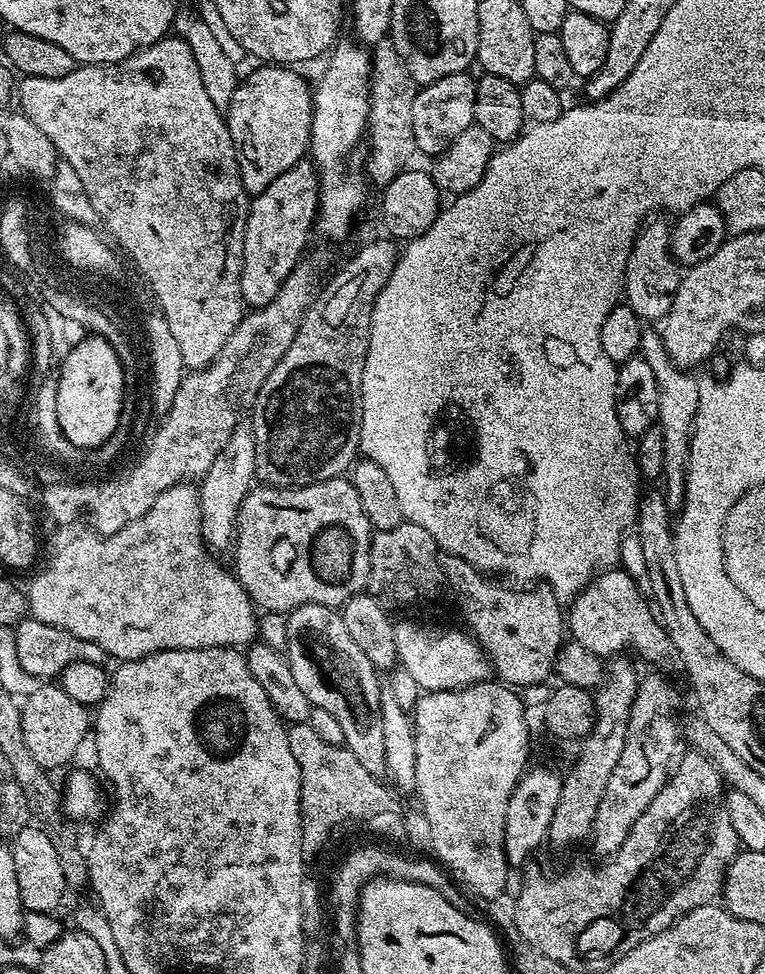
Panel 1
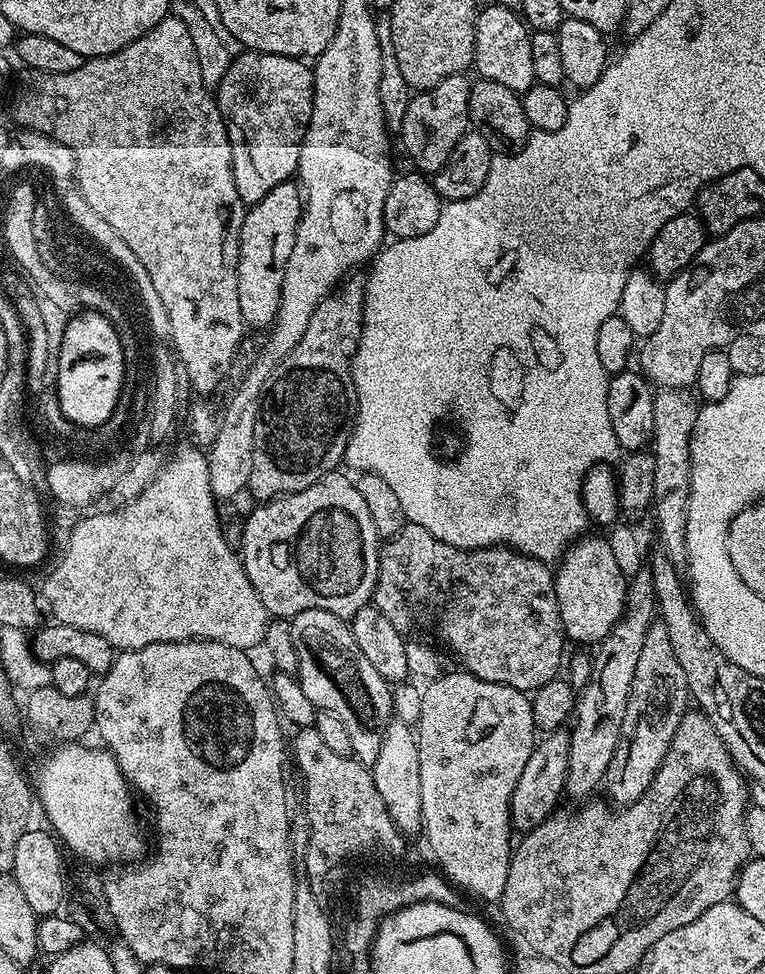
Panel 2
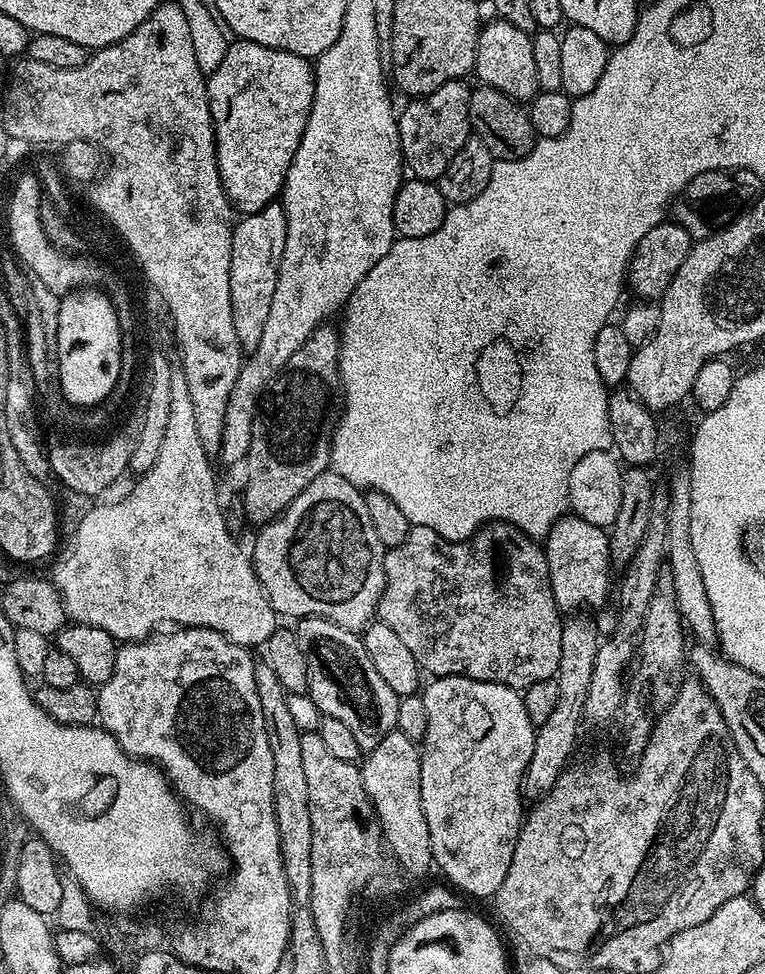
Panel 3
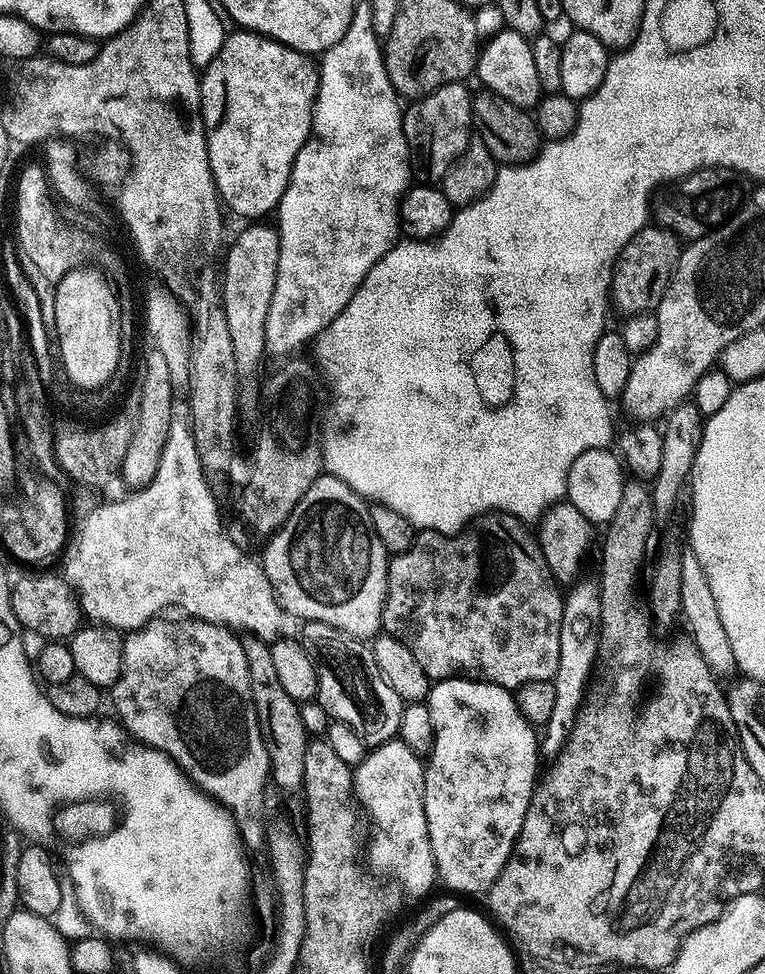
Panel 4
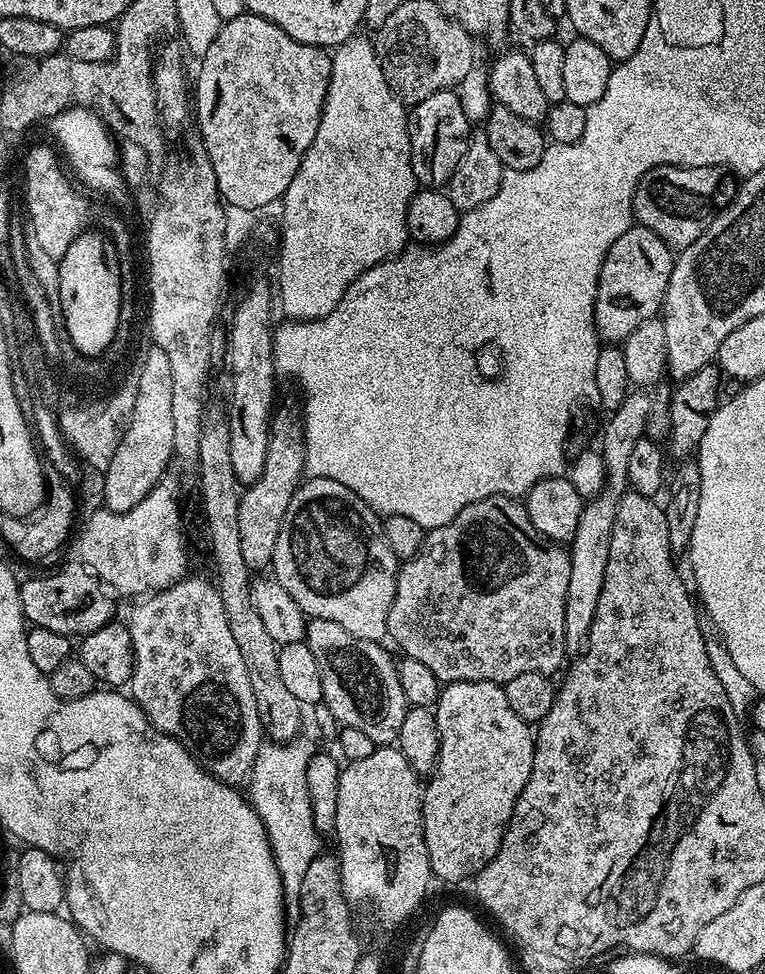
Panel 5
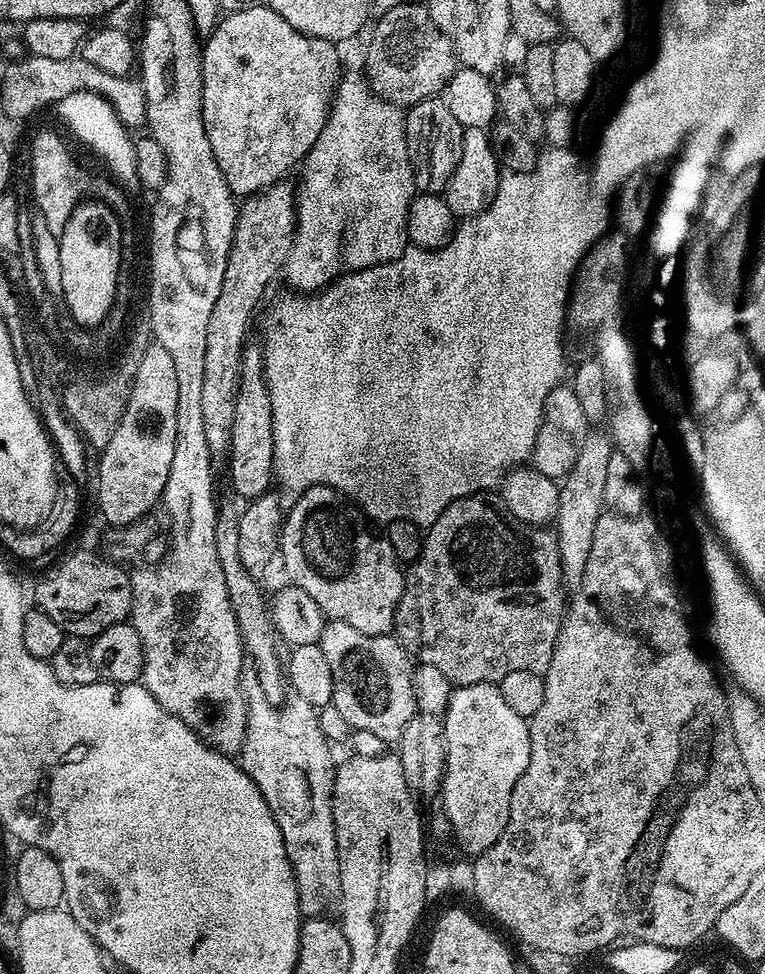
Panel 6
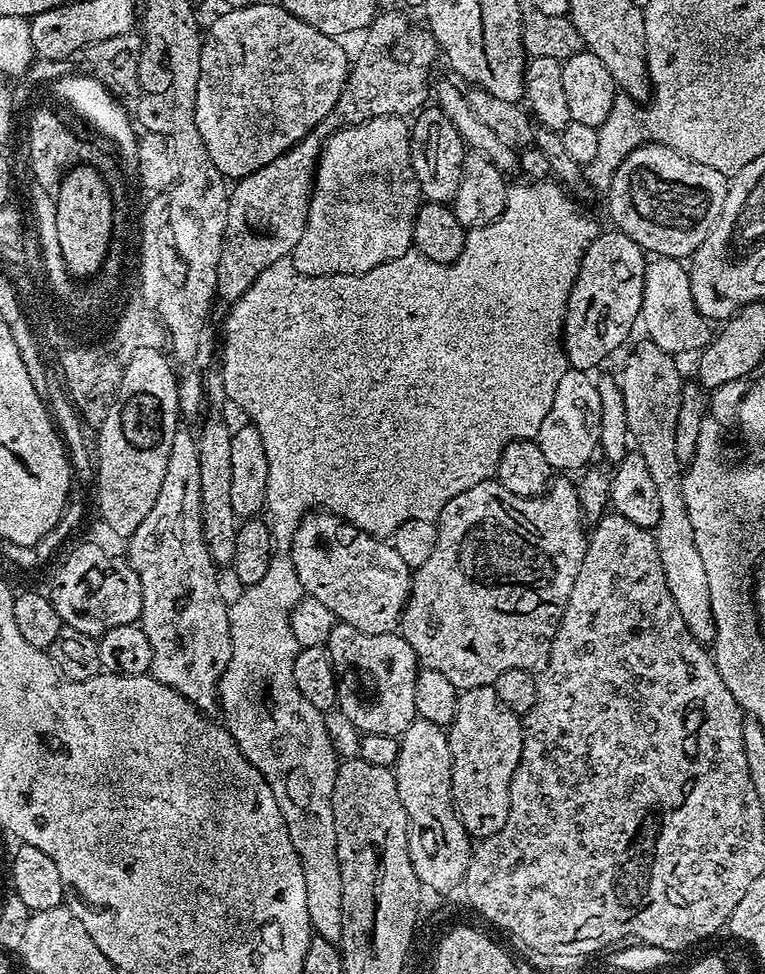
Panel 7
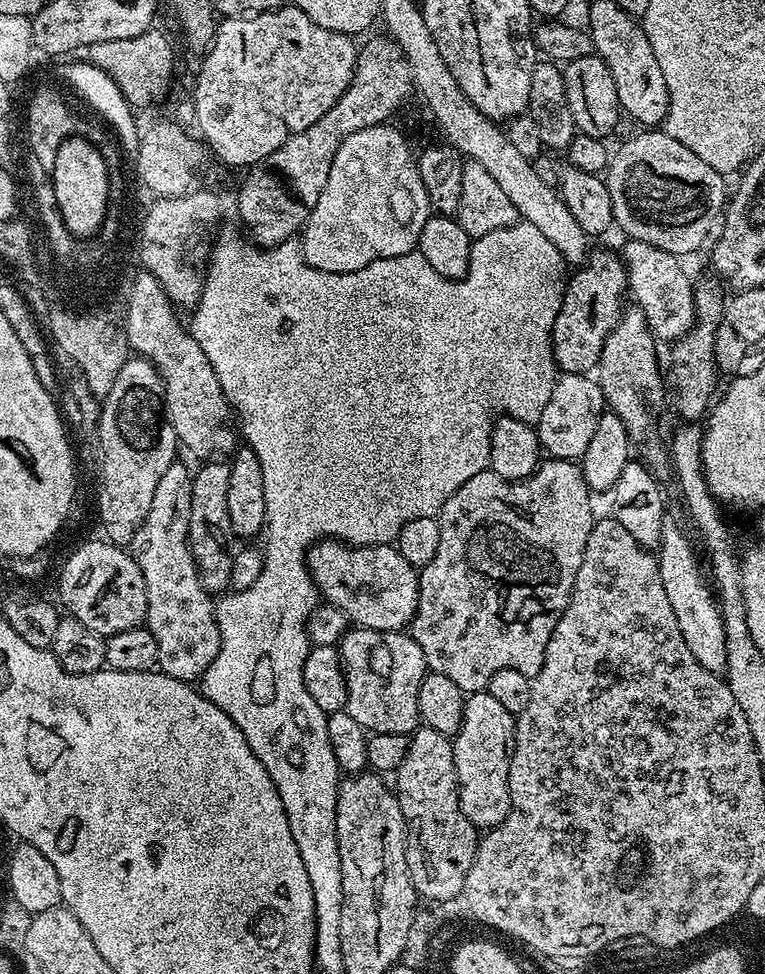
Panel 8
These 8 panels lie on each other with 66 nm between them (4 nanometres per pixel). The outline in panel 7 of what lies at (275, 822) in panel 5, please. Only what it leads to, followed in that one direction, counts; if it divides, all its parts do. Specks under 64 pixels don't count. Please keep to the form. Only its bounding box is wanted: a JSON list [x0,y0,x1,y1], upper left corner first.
[218,555,342,942]

